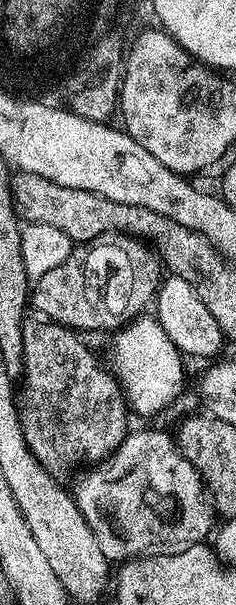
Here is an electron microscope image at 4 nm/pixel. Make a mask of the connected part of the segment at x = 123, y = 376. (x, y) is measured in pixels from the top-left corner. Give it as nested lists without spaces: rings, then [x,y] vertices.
[[[138,316],[112,335],[113,362],[111,369],[122,390],[128,409],[134,415],[157,414],[165,410],[181,394],[185,386],[183,355],[177,345],[167,336],[156,317]]]

